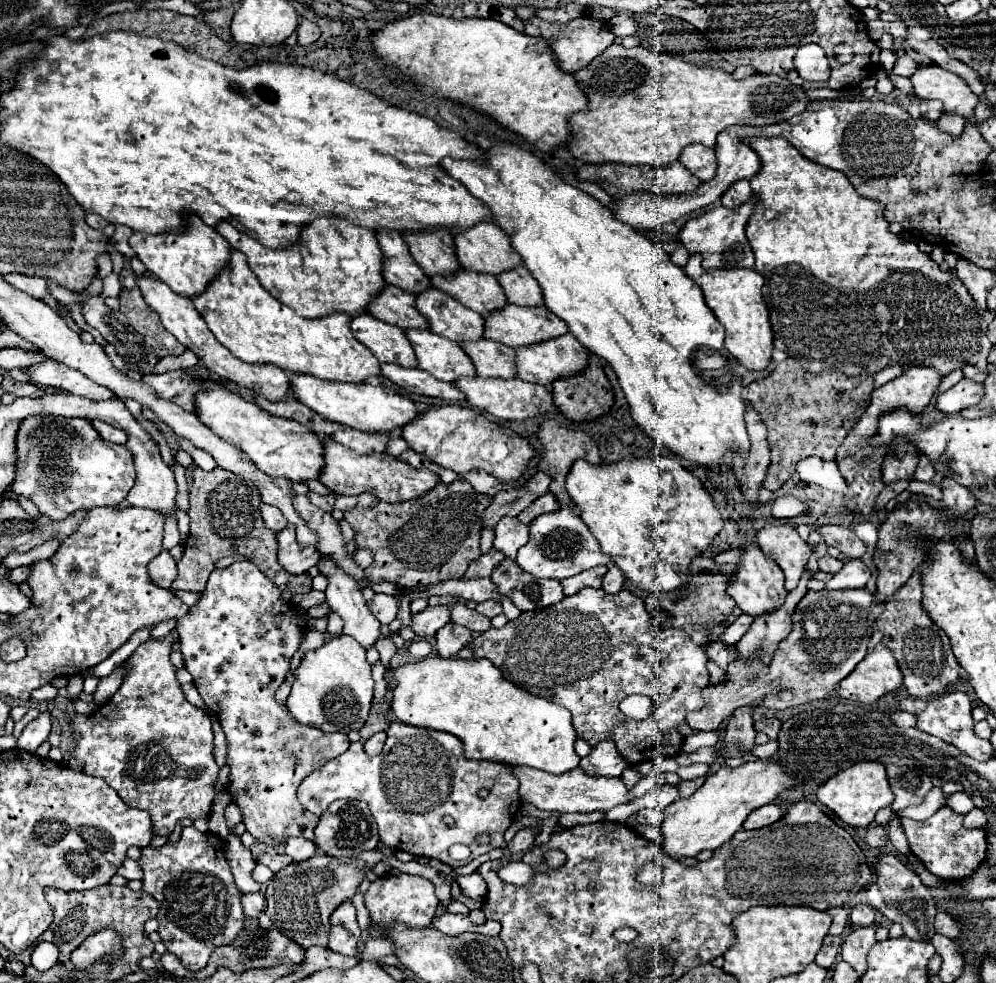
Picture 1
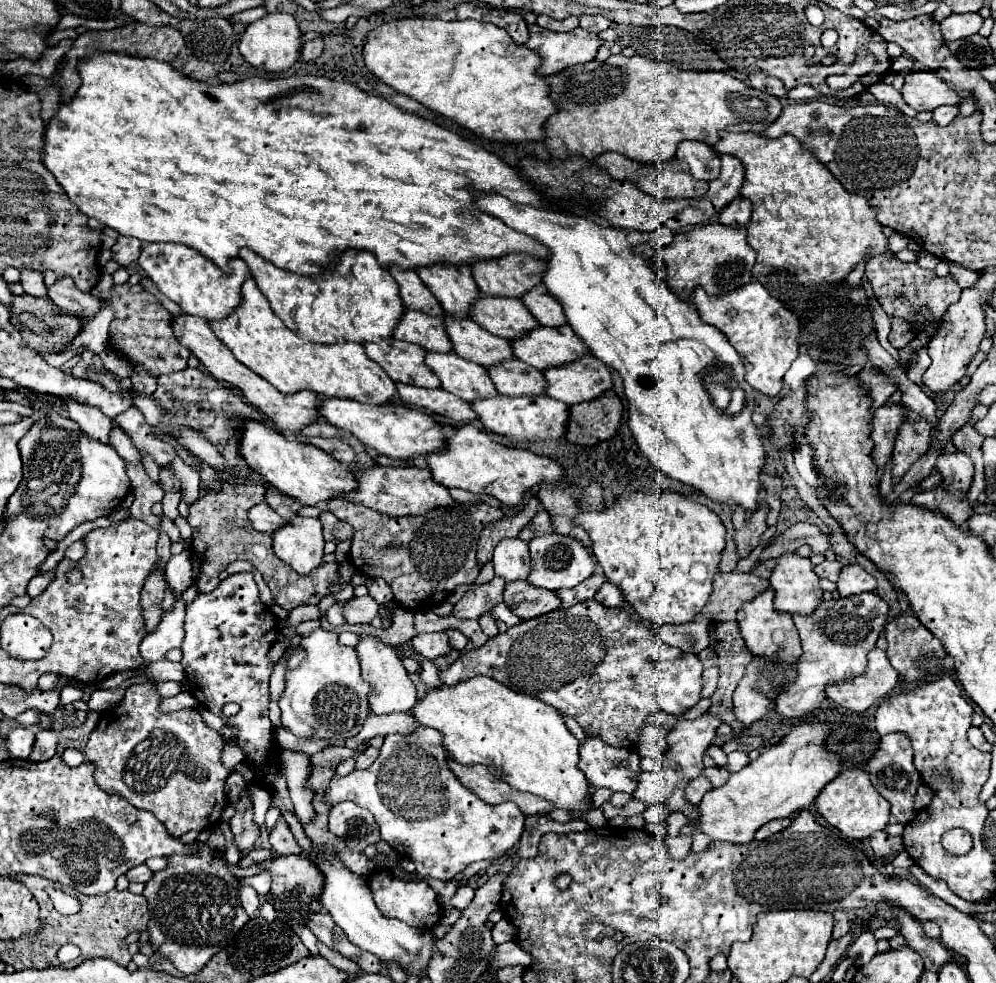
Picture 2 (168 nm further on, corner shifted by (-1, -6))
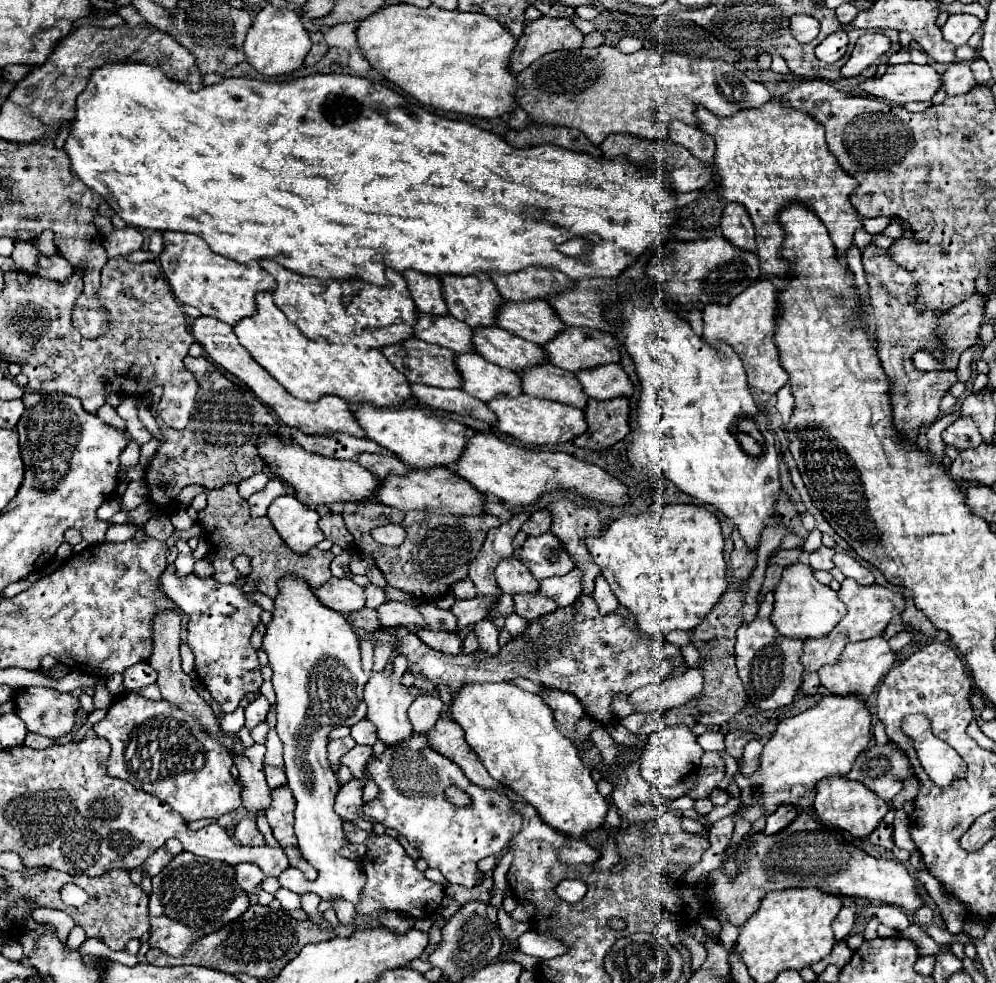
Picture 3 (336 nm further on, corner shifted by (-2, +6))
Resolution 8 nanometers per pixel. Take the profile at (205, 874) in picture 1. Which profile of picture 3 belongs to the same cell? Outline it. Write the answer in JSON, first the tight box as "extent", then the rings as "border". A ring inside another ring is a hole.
{"extent":[150,854,250,956],"border":[[[178,854],[156,878],[150,896],[150,946],[170,956],[182,956],[190,944],[236,920],[250,906],[248,894],[238,886],[234,866],[218,860],[204,860],[196,854]]]}

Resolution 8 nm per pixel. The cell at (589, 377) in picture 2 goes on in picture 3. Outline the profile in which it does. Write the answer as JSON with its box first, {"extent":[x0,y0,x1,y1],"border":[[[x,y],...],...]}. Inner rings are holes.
{"extent":[576,364,634,400],"border":[[[608,364],[600,368],[582,370],[576,374],[588,398],[612,400],[616,396],[632,396],[634,386],[620,364]]]}

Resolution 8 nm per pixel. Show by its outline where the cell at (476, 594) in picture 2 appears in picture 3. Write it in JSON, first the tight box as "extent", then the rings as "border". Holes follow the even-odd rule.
{"extent":[450,596,494,628],"border":[[[476,596],[472,600],[456,600],[456,604],[450,608],[450,612],[456,616],[458,620],[458,628],[466,628],[472,626],[480,620],[484,620],[486,610],[492,606],[494,602],[482,596]]]}

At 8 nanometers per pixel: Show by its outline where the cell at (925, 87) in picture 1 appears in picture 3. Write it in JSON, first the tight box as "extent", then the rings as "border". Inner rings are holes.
{"extent":[860,62,940,104],"border":[[[912,62],[888,66],[880,78],[868,78],[860,84],[860,90],[868,96],[884,98],[892,104],[906,104],[912,100],[932,100],[938,90],[940,74],[930,66],[918,66]]]}

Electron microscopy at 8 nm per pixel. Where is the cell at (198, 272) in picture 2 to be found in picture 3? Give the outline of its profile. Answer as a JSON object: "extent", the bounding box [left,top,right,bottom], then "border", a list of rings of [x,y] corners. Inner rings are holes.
{"extent":[158,232,276,326],"border":[[[164,232],[164,250],[158,260],[164,268],[174,296],[182,304],[190,304],[198,308],[204,316],[218,318],[228,326],[236,326],[240,318],[248,318],[254,314],[258,292],[276,290],[276,280],[258,262],[250,262],[244,266],[224,256],[218,256],[196,234]]]}

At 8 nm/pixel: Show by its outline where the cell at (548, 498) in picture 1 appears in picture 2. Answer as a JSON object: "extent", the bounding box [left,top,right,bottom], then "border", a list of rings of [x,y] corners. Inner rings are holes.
{"extent":[519,510,553,540],"border":[[[539,510],[539,512],[535,514],[535,518],[519,532],[519,536],[521,536],[523,540],[531,540],[535,534],[543,534],[543,532],[551,532],[551,530],[553,530],[553,524],[551,524],[549,514],[547,514],[545,510]]]}

